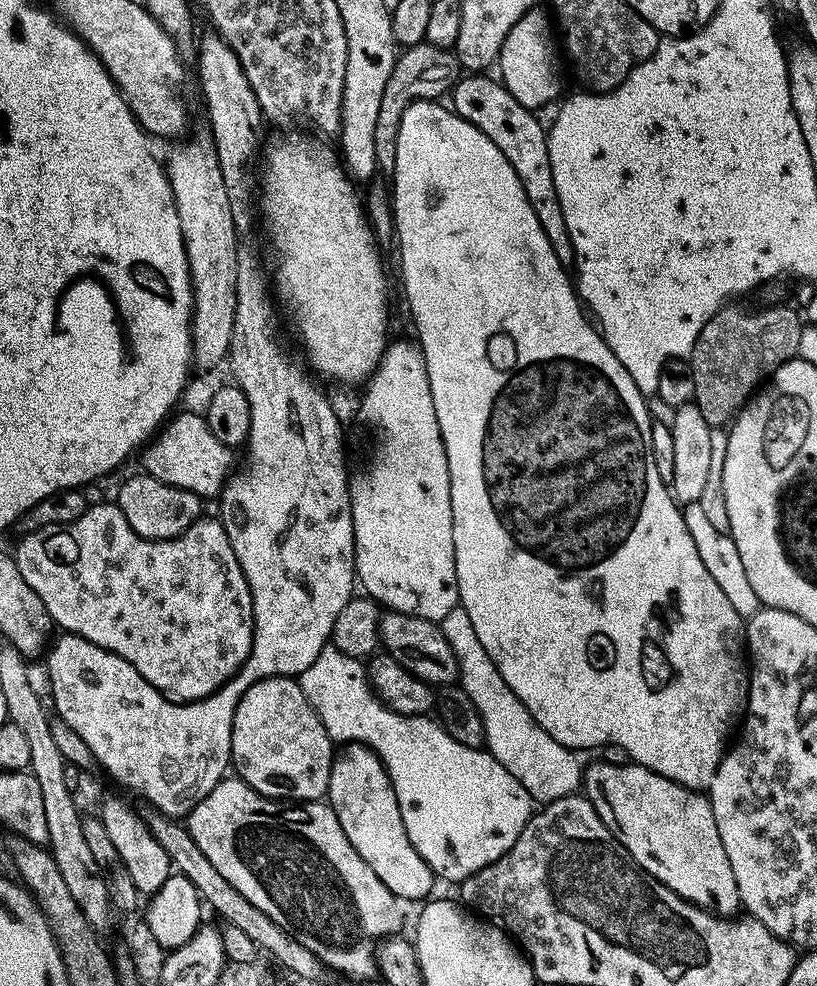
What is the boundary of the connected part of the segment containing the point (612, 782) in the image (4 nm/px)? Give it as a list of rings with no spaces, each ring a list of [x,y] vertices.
[[[595,763],[584,768],[583,795],[587,796],[594,810],[600,813],[602,822],[627,850],[629,858],[643,872],[674,890],[674,894],[678,894],[683,900],[689,900],[699,908],[707,908],[721,918],[735,917],[742,908],[738,882],[734,882],[734,870],[730,866],[730,858],[726,858],[726,846],[722,846],[718,822],[714,822],[712,801],[707,795],[700,790],[684,788],[670,778],[662,778],[662,774],[654,774],[654,770],[643,768],[640,764],[616,766]]]

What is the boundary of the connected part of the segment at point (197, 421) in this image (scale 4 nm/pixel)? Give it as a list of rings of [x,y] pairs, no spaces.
[[[177,411],[144,445],[142,449],[143,471],[149,476],[158,478],[158,482],[166,482],[170,486],[190,490],[195,496],[219,497],[225,482],[234,471],[233,449],[218,442],[218,438],[214,438],[207,419],[201,413],[199,416],[196,412],[179,412]]]

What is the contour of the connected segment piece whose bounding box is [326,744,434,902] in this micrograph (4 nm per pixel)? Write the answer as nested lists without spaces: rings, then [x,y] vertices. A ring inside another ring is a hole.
[[[345,744],[333,755],[326,800],[334,814],[338,814],[338,822],[342,822],[346,838],[350,838],[350,846],[366,858],[366,866],[382,878],[395,896],[404,902],[428,898],[434,873],[426,866],[422,854],[414,850],[406,826],[402,826],[402,810],[398,810],[394,786],[374,750],[365,744]]]

